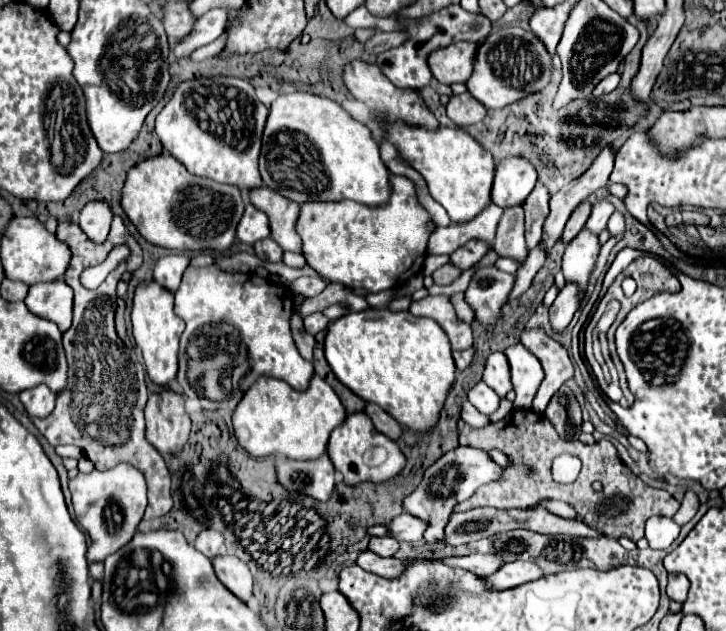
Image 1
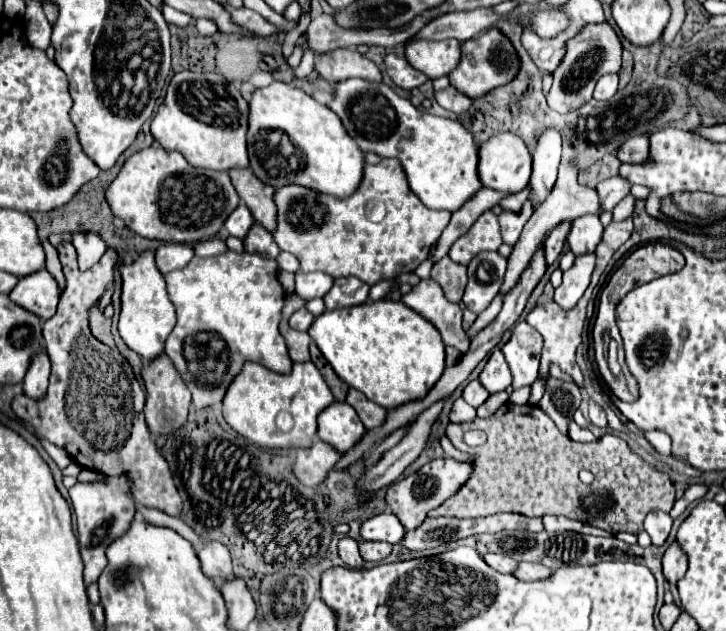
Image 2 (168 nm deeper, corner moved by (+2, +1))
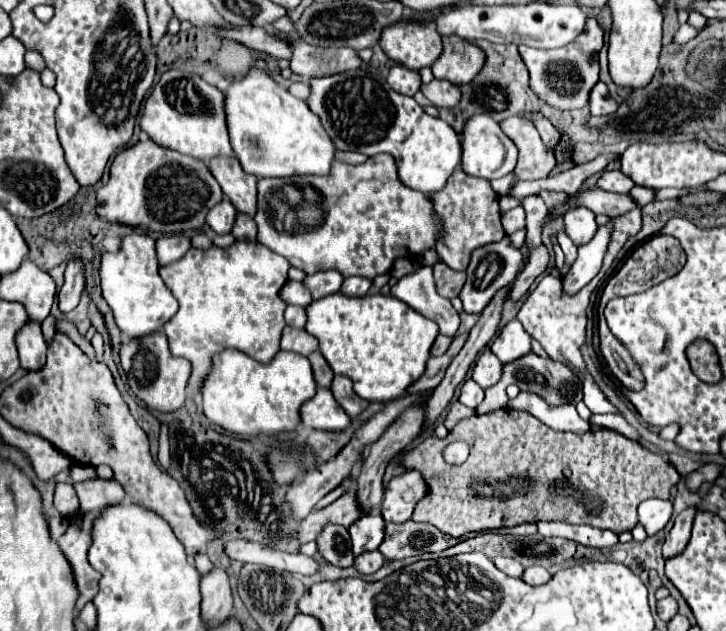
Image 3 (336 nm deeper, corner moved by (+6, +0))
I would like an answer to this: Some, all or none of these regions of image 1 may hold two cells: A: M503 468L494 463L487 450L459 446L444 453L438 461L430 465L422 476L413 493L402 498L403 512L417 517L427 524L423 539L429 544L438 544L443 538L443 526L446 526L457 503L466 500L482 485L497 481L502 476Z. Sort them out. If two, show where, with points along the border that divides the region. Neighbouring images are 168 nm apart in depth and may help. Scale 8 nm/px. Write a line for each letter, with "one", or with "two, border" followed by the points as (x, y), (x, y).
A: one

